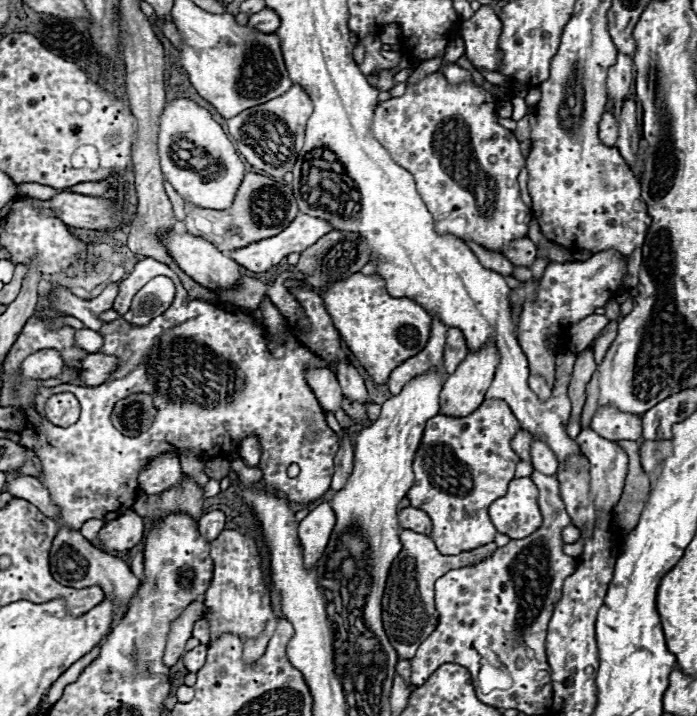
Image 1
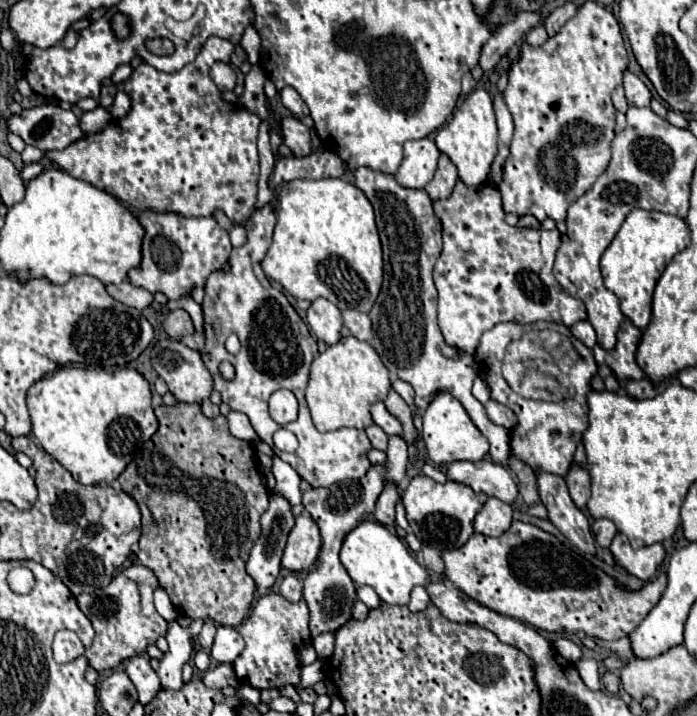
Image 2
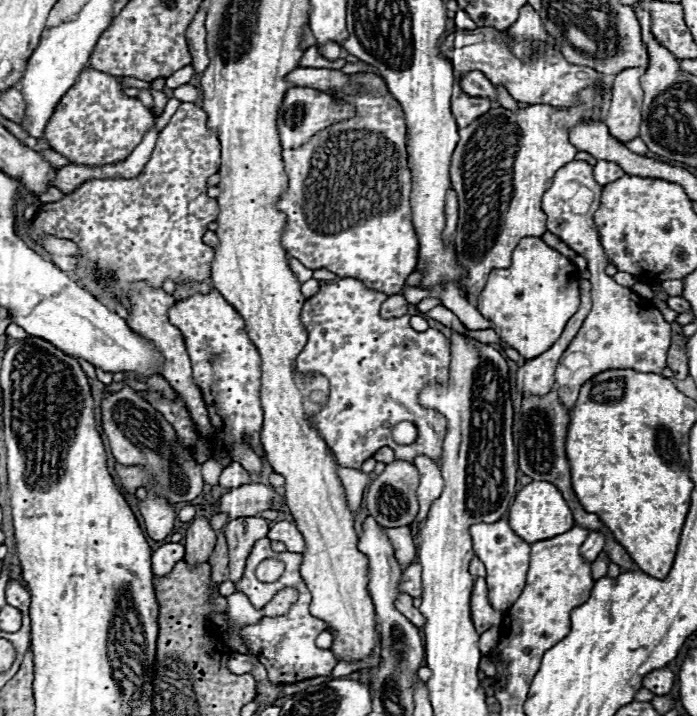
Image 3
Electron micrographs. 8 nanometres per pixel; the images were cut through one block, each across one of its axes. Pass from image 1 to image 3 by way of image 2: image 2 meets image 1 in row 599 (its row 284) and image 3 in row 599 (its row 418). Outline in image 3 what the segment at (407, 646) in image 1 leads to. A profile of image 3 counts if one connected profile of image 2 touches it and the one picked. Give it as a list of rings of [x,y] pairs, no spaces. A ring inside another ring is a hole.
[[[478,578],[474,582],[470,606],[472,606],[472,620],[474,620],[474,626],[476,626],[478,634],[484,634],[492,626],[500,626],[502,612],[492,608],[492,604],[488,600],[488,586],[486,586],[484,578]]]

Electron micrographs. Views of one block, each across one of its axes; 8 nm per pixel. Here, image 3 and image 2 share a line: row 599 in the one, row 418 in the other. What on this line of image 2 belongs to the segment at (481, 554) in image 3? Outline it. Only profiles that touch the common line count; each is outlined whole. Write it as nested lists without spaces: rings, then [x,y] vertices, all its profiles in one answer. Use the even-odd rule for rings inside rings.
[[[488,400],[488,402],[484,404],[484,408],[486,408],[488,418],[490,418],[494,424],[504,426],[506,430],[512,430],[512,426],[516,426],[516,414],[512,414],[512,410],[510,410],[508,406],[504,406],[504,404],[496,402],[496,400]]]

